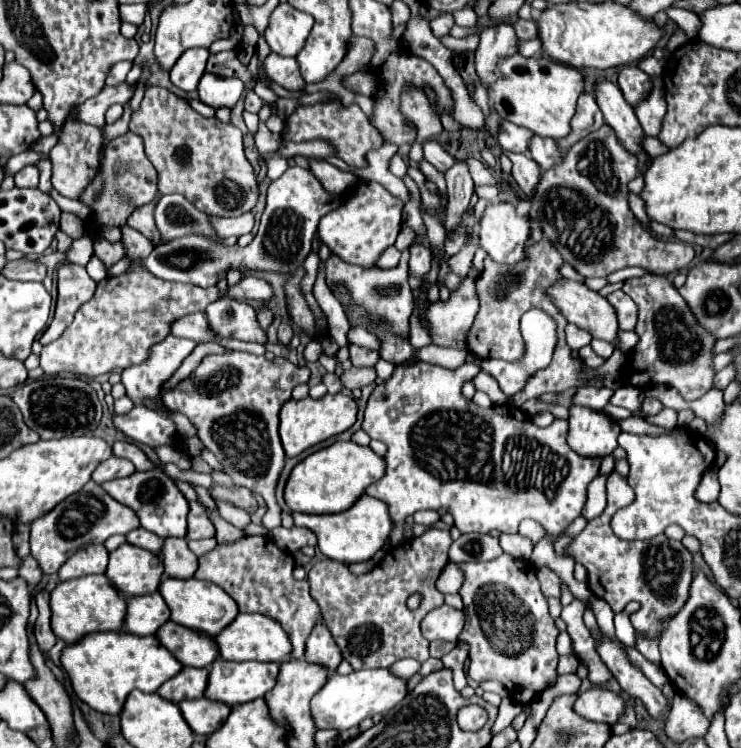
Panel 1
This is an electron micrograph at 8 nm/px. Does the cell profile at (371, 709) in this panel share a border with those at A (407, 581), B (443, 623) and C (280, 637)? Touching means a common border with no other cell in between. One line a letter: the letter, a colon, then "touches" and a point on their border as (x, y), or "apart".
A: touches (371, 668)
B: apart
C: apart

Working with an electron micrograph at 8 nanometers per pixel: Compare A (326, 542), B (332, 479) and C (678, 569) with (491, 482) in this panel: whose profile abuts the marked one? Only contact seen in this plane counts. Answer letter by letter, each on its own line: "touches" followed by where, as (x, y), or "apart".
A: touches (382, 501)
B: touches (380, 478)
C: touches (568, 545)

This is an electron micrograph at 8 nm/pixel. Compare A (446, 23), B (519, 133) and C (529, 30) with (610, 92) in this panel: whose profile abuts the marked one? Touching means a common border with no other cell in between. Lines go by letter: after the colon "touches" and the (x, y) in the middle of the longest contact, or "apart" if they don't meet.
A: apart
B: apart
C: apart

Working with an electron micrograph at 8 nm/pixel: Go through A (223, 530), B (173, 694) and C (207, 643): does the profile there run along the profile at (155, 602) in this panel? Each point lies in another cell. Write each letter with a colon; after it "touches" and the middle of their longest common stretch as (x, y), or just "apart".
A: apart
B: apart
C: touches (161, 625)

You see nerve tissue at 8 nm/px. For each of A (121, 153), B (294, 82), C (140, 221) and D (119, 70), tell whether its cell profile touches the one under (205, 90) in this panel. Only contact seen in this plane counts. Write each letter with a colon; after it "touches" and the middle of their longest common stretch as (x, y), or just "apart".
A: apart
B: apart
C: apart
D: apart

